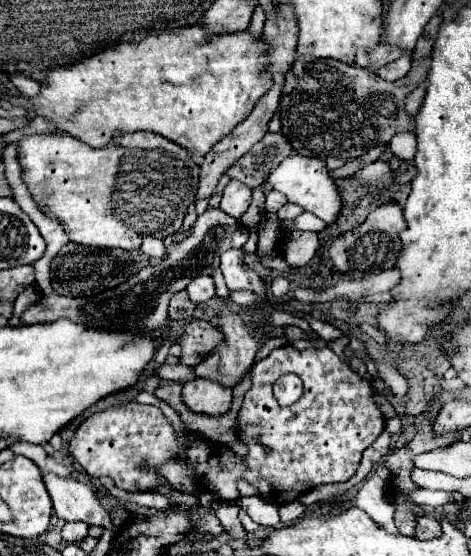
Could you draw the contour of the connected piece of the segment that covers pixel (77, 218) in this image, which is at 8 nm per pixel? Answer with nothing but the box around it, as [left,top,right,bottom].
[18,133,200,251]

